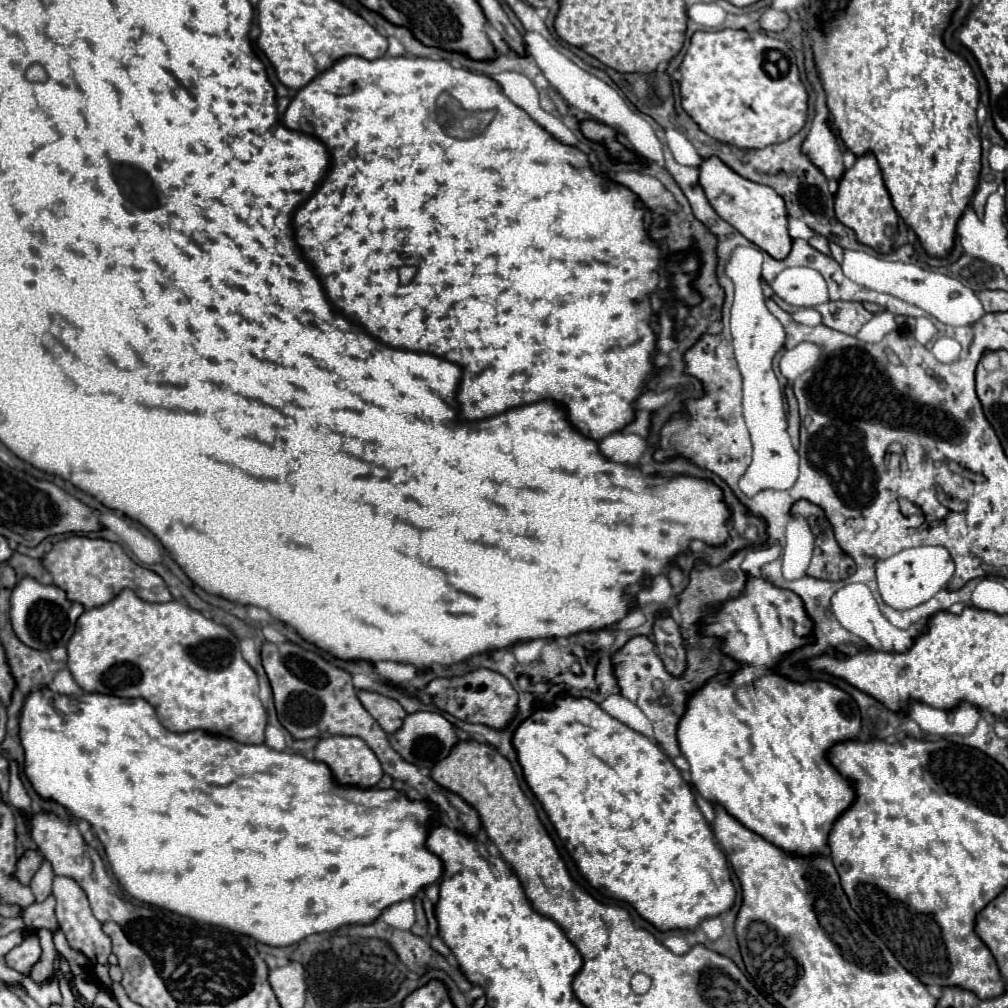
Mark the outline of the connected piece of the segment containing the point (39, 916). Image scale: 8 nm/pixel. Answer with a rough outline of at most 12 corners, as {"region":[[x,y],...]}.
{"region":[[53,896],[23,910],[27,928],[57,932]]}

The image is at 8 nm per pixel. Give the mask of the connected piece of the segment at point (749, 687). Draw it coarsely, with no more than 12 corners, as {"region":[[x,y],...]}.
{"region":[[759,576],[711,634],[721,672],[679,722],[691,784],[793,856],[823,854],[855,784],[827,752],[855,700],[773,672],[811,642]]}

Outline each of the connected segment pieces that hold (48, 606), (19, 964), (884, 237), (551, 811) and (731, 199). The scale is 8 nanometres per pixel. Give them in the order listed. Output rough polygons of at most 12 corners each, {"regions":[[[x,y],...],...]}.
{"regions":[[[23,576],[11,626],[25,646],[67,646],[83,614],[53,584]],[[37,932],[5,954],[5,964],[25,976],[41,958]],[[877,158],[843,172],[835,214],[861,244],[887,254],[897,210]],[[565,696],[513,746],[577,870],[661,932],[735,904],[691,786]],[[703,158],[699,184],[715,212],[777,260],[791,252],[773,188]]]}

